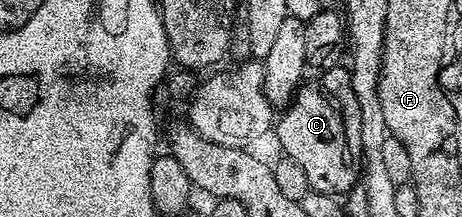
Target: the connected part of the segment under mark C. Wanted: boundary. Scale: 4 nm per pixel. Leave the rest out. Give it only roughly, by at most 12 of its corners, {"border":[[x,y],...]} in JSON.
{"border":[[349,67],[309,77],[274,135],[309,191],[362,174]]}

